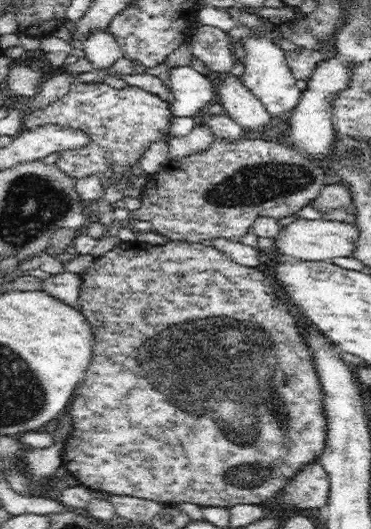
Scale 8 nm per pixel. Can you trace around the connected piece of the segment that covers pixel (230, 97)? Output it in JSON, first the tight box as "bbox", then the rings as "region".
{"bbox":[219,74,271,136],"region":[[[226,74],[219,87],[221,105],[225,114],[229,115],[243,131],[257,136],[269,124],[271,115],[261,101],[242,83],[241,78]]]}

